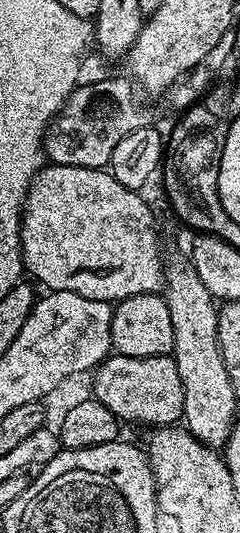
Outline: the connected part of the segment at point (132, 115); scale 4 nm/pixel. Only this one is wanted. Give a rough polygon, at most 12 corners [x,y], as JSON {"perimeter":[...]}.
{"perimeter":[[124,78],[82,82],[49,124],[50,164],[108,168],[154,122]]}

